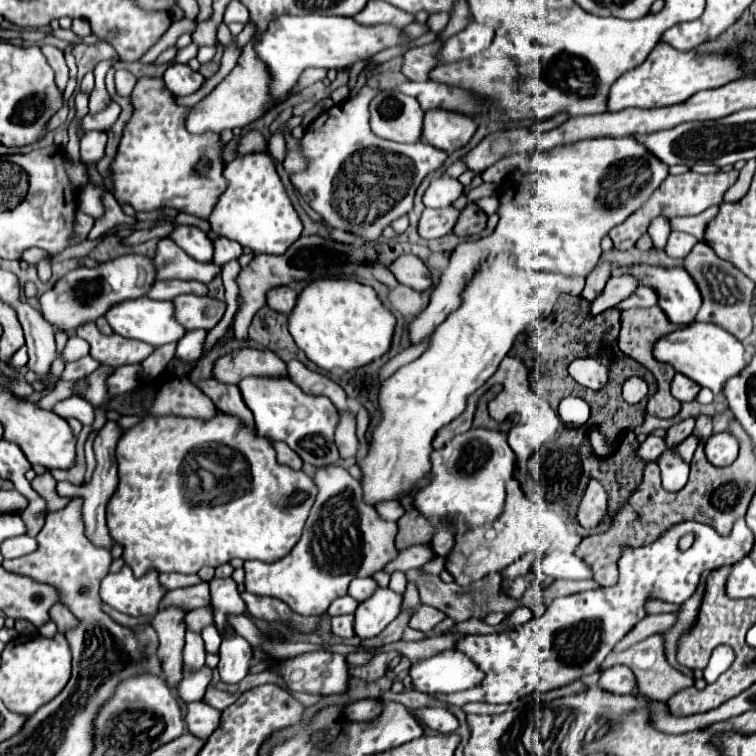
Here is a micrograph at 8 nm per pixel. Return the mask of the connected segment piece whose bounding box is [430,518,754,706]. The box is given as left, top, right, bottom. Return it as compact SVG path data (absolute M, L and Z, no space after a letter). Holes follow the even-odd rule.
M744 518L734 522L728 536L722 536L712 526L694 520L680 522L664 532L666 534L660 534L660 538L650 544L622 548L618 558L618 582L614 586L554 598L542 618L522 626L508 628L498 634L460 638L454 650L464 652L472 662L476 662L476 666L480 666L480 670L484 670L484 682L480 682L474 690L464 690L460 694L430 696L450 706L462 706L466 702L508 704L534 691L547 692L586 674L598 672L602 660L610 654L614 644L646 616L644 606L648 600L658 598L662 602L682 604L694 594L702 572L732 566L754 546L754 536ZM686 532L692 532L696 540L690 550L680 552L678 540Z

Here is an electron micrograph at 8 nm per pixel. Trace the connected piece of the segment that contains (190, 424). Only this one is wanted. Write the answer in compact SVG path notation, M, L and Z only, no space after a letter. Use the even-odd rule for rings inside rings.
M98 366L90 376L76 382L58 380L56 388L38 400L38 406L52 410L58 402L80 396L88 400L94 408L116 410L122 416L140 416L142 420L122 434L116 446L116 464L118 464L118 488L108 502L108 530L124 548L124 562L138 576L144 576L148 570L158 572L180 572L196 574L202 566L220 566L234 558L240 560L264 560L274 562L284 558L300 540L308 512L316 500L316 486L310 476L302 470L292 470L284 464L278 464L276 450L270 438L258 436L252 428L244 426L238 416L224 414L216 410L210 420L190 418L190 416L150 416L148 408L152 406L156 392L170 380L170 374L164 372L150 382L154 388L152 394L136 396L136 390L124 394L124 398L112 398L108 394L106 380L112 376L110 366ZM80 382L86 382L84 388L76 388Z

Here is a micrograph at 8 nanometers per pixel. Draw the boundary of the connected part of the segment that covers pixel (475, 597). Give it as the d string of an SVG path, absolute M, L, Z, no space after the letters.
M414 568L406 572L406 580L418 588L420 602L442 610L454 622L464 622L468 618L484 618L490 612L504 612L504 594L500 594L502 574L488 574L480 582L472 582L472 586L456 586L456 582L446 584L436 574L426 574L422 568Z

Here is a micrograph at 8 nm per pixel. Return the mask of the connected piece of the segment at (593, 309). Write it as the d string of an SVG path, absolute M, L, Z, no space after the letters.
M612 276L606 284L606 288L590 302L590 308L588 308L588 314L590 316L596 316L608 308L612 308L614 304L618 304L620 300L628 298L630 292L634 292L638 288L636 284L636 278L632 276Z

